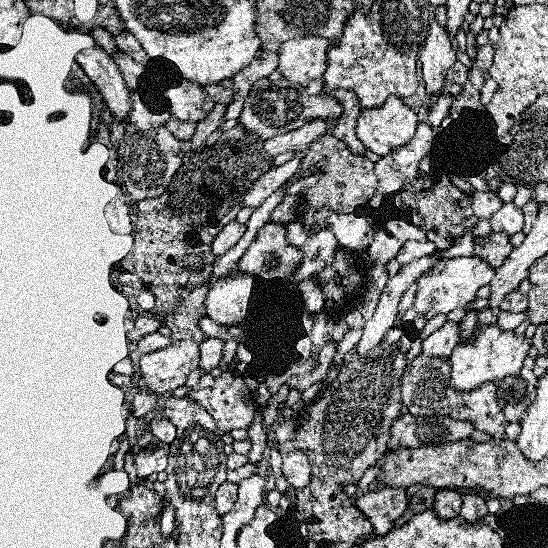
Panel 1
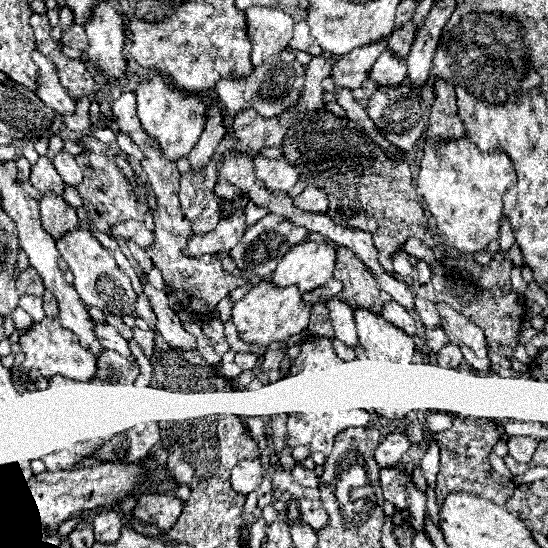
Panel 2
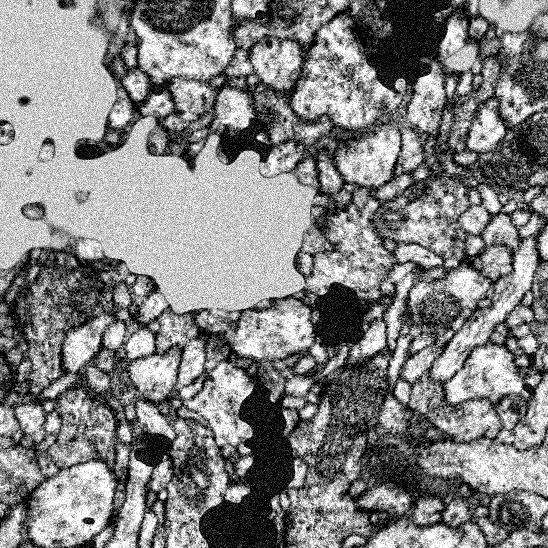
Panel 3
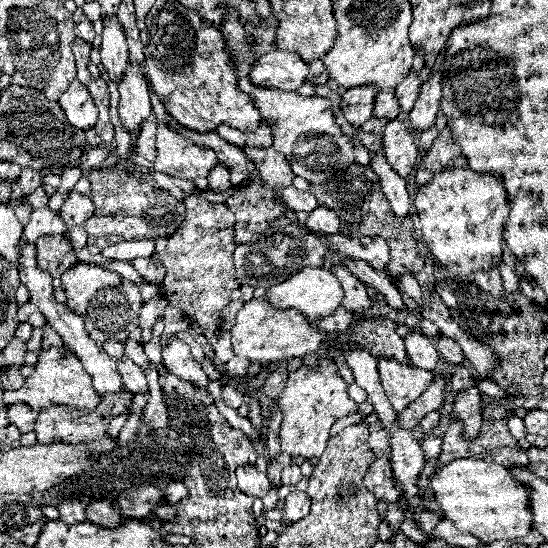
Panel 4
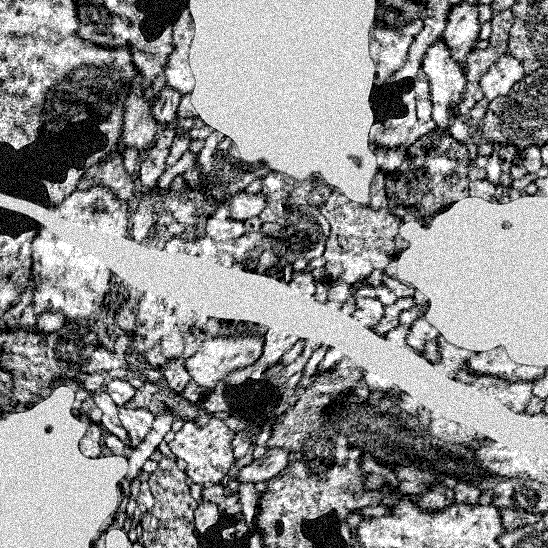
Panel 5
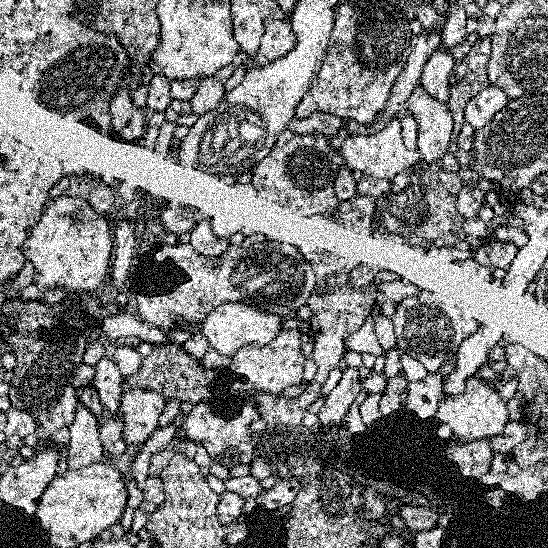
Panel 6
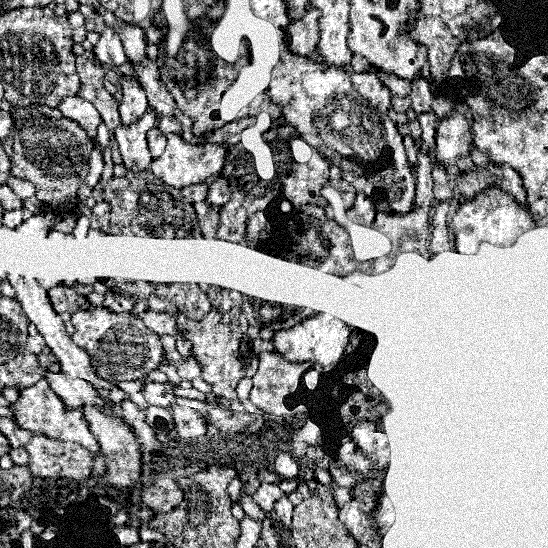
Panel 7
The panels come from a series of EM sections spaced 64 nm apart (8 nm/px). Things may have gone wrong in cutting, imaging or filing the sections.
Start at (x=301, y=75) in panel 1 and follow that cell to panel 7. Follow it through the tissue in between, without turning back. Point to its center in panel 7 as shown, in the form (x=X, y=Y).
(x=302, y=33)

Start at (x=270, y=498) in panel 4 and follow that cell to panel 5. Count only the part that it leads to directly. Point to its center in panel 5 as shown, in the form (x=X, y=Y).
(x=249, y=498)

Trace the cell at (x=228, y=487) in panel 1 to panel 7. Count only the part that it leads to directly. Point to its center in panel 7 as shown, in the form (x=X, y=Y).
(x=283, y=508)

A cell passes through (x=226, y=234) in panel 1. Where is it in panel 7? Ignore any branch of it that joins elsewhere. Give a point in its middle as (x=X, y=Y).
(x=362, y=214)

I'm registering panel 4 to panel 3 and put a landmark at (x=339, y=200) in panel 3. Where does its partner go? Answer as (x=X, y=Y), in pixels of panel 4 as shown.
(x=213, y=193)

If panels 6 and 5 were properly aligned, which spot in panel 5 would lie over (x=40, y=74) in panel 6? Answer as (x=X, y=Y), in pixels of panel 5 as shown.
(x=46, y=94)

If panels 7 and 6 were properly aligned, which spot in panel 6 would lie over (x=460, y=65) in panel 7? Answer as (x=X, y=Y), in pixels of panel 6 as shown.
(x=119, y=60)

